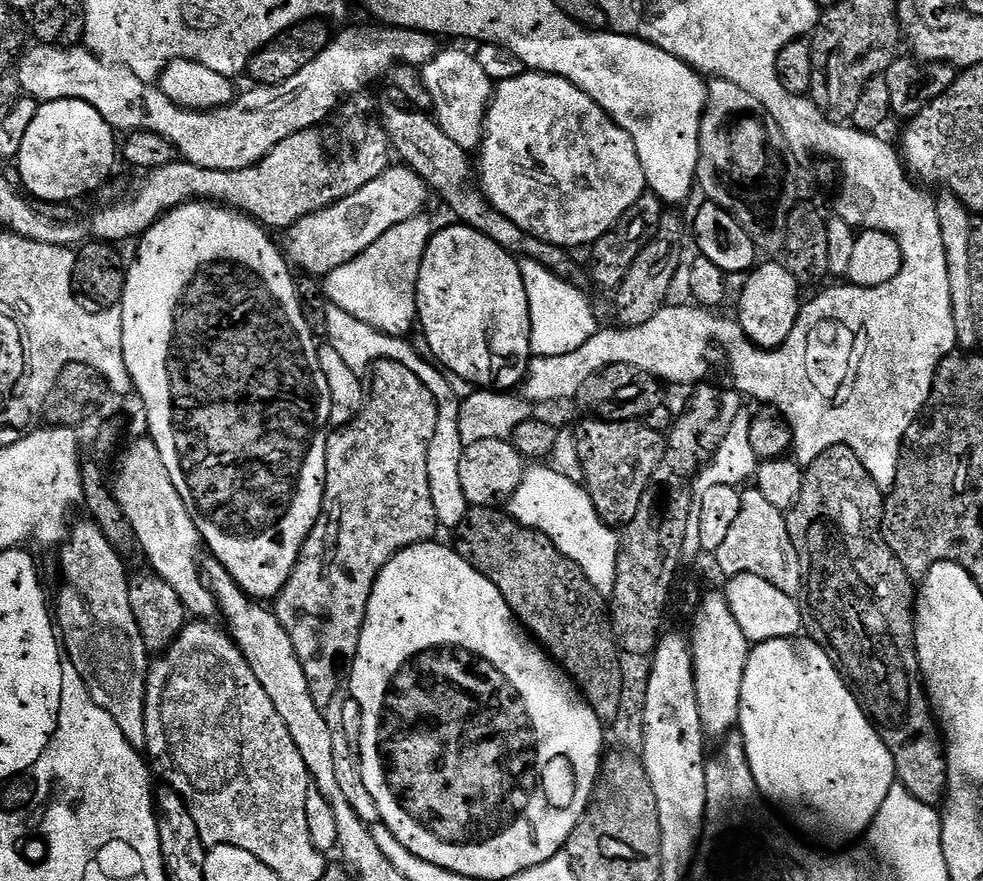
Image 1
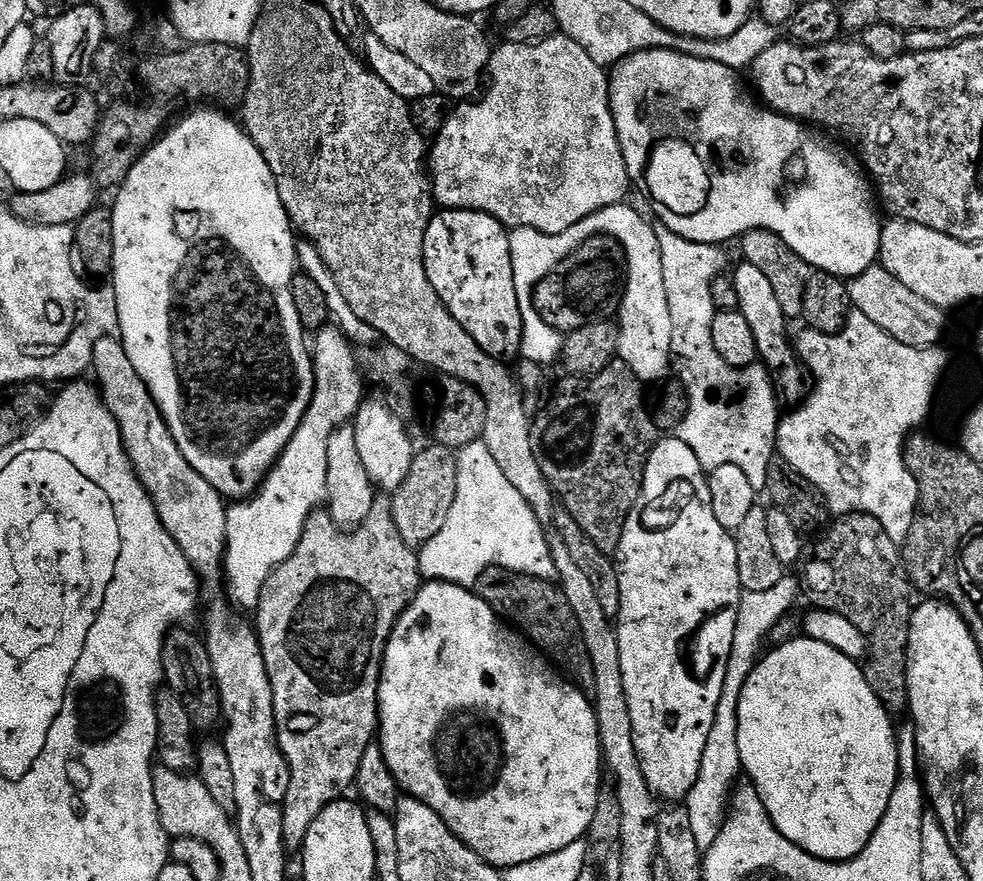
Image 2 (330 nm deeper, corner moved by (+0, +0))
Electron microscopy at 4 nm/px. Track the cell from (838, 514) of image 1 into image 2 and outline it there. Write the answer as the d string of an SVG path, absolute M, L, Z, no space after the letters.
M864 512L841 515L827 525L815 537L812 553L807 553L802 575L802 592L813 609L837 612L842 618L850 618L868 643L868 655L864 677L870 682L874 694L883 702L889 713L904 712L908 707L908 631L914 607L914 589L907 572L902 567L901 549L873 516Z

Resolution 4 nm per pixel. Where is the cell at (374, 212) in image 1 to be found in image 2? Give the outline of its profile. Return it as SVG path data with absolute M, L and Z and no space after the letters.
M557 34L539 40L536 44L509 44L501 43L500 49L493 51L488 58L488 67L486 69L486 80L488 76L488 89L484 92L481 100L476 100L473 104L464 104L468 102L460 102L460 104L451 109L448 114L446 126L442 126L442 130L434 138L433 146L430 148L430 179L432 181L432 199L441 209L451 210L454 208L465 208L471 212L485 212L495 218L498 223L503 224L505 228L511 230L513 228L529 228L530 230L538 230L542 234L562 234L566 230L570 230L570 226L574 226L574 222L582 222L582 218L586 218L590 214L594 214L598 210L602 210L606 206L614 206L615 204L625 203L627 192L630 192L630 181L628 179L628 171L626 170L626 162L622 158L622 146L618 142L618 134L616 133L616 123L612 117L612 97L610 95L610 76L605 68L598 66L598 62L594 62L594 58L590 58L590 54L586 54L586 50L582 50L582 46L578 46L578 42L574 42L570 37L563 34Z

